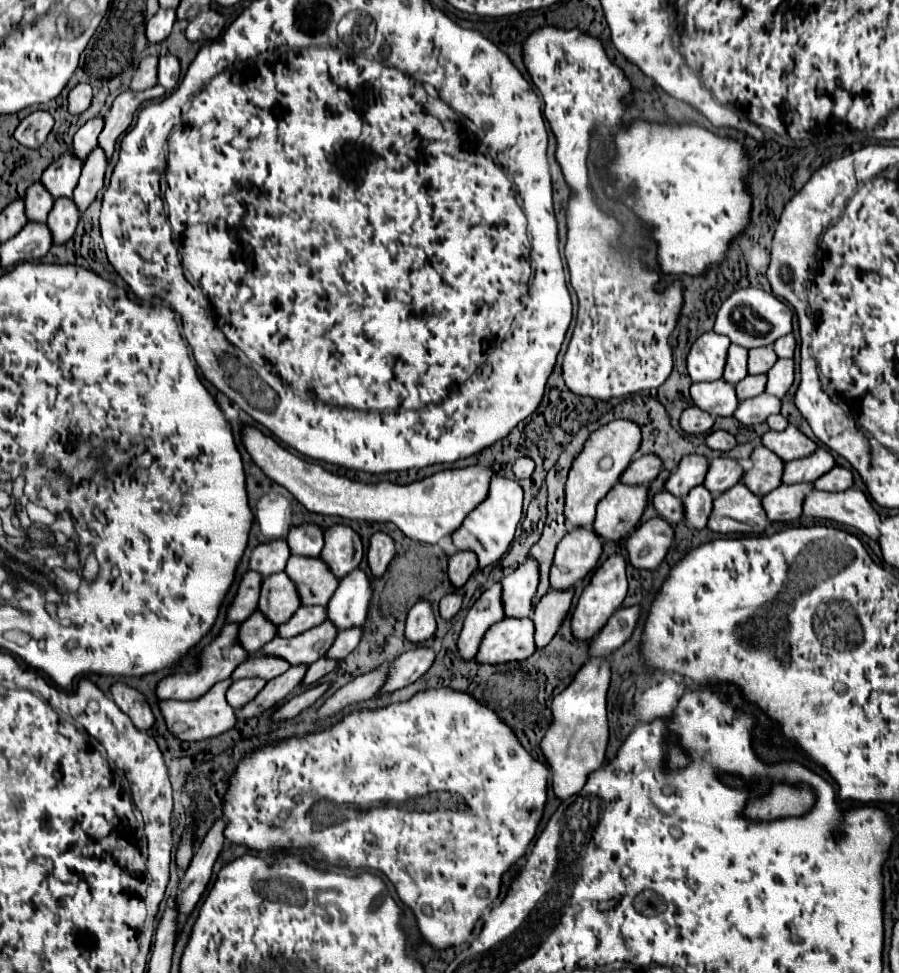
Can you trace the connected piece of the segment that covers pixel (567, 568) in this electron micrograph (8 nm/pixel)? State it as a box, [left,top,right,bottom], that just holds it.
[550,528,602,590]

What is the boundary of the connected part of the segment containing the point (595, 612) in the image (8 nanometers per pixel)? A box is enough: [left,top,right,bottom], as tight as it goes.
[570,556,628,640]

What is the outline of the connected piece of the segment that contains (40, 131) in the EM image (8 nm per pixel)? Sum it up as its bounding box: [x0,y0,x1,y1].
[14,110,54,148]

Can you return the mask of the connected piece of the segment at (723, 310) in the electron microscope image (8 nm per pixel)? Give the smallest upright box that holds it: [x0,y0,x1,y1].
[714,288,794,350]

